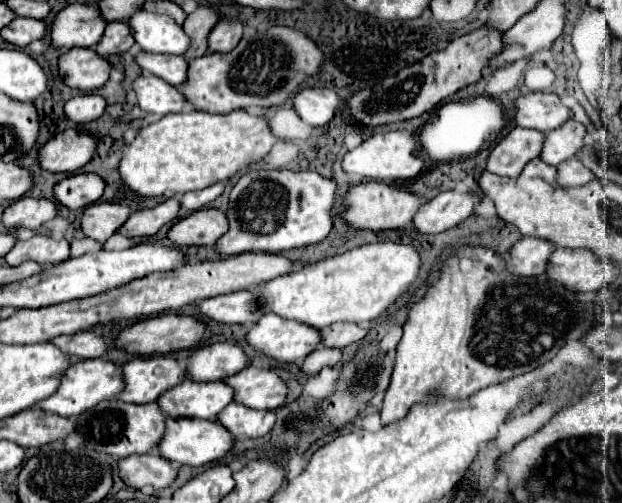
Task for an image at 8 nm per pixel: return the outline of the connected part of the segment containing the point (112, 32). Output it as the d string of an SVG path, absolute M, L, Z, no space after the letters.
M112 22L106 26L106 32L100 40L100 46L96 46L98 56L110 56L110 54L122 54L134 46L132 30L128 22Z

